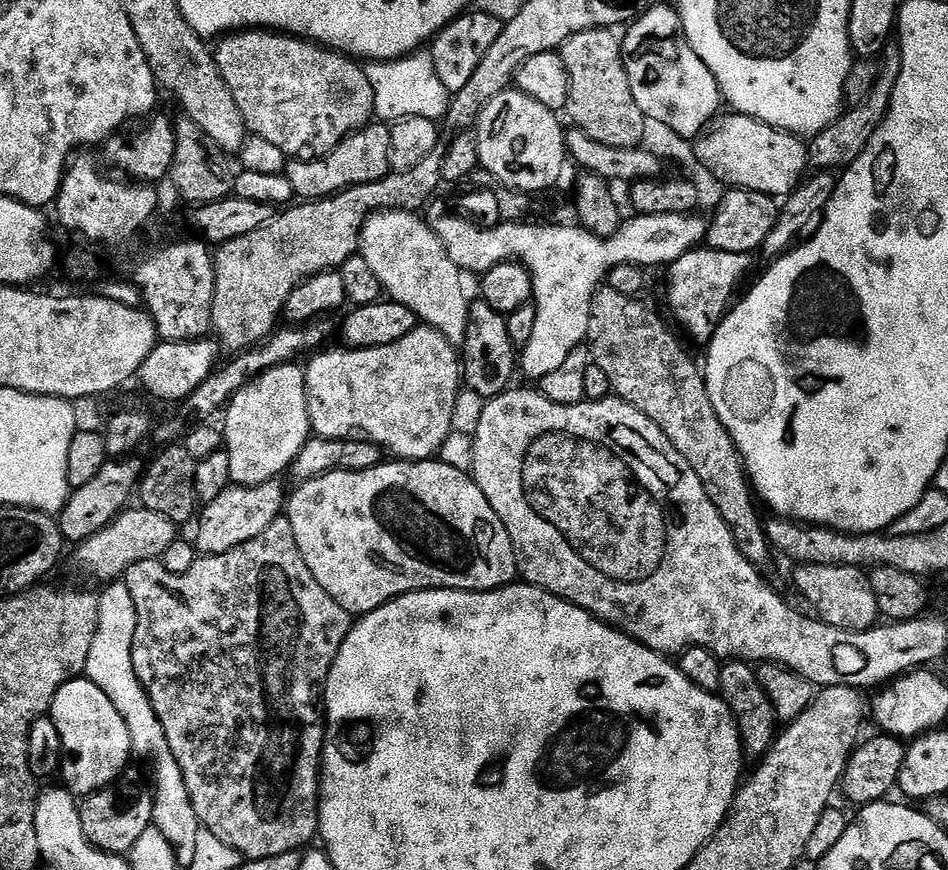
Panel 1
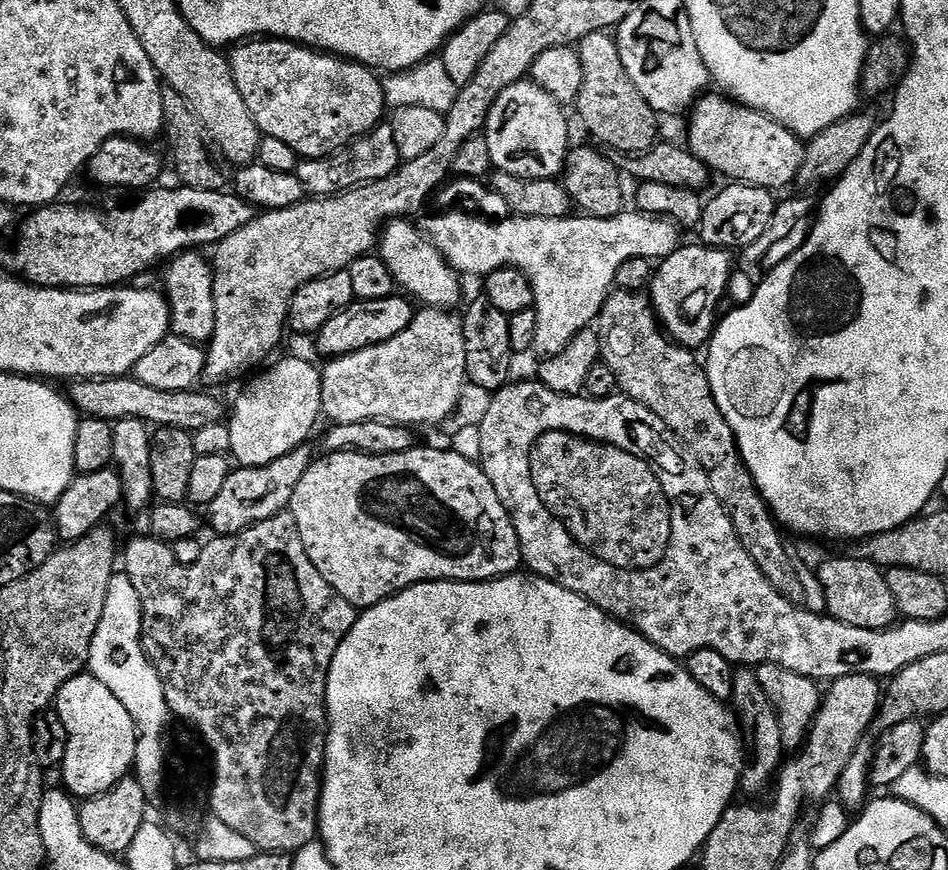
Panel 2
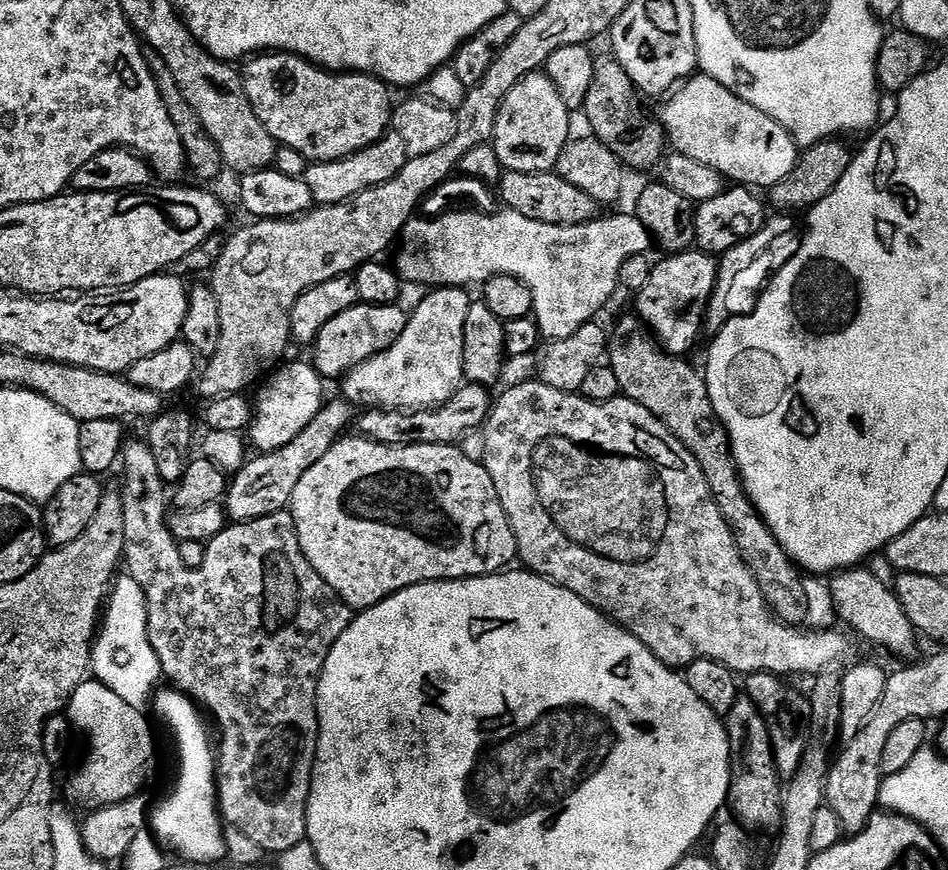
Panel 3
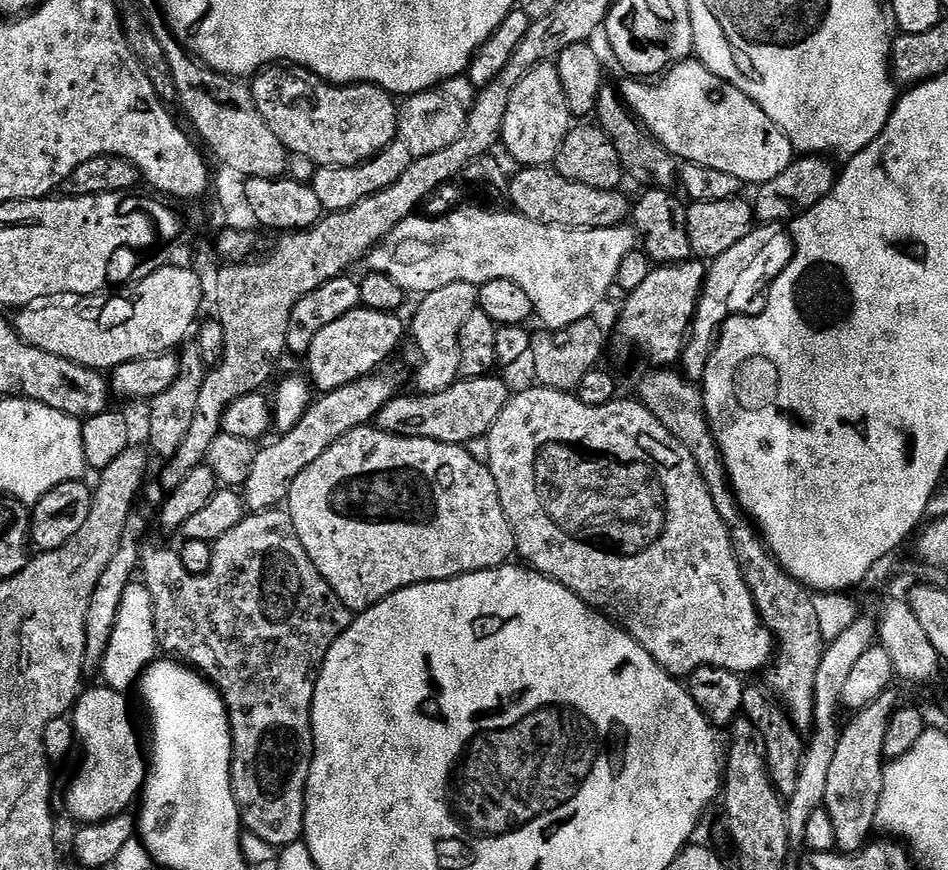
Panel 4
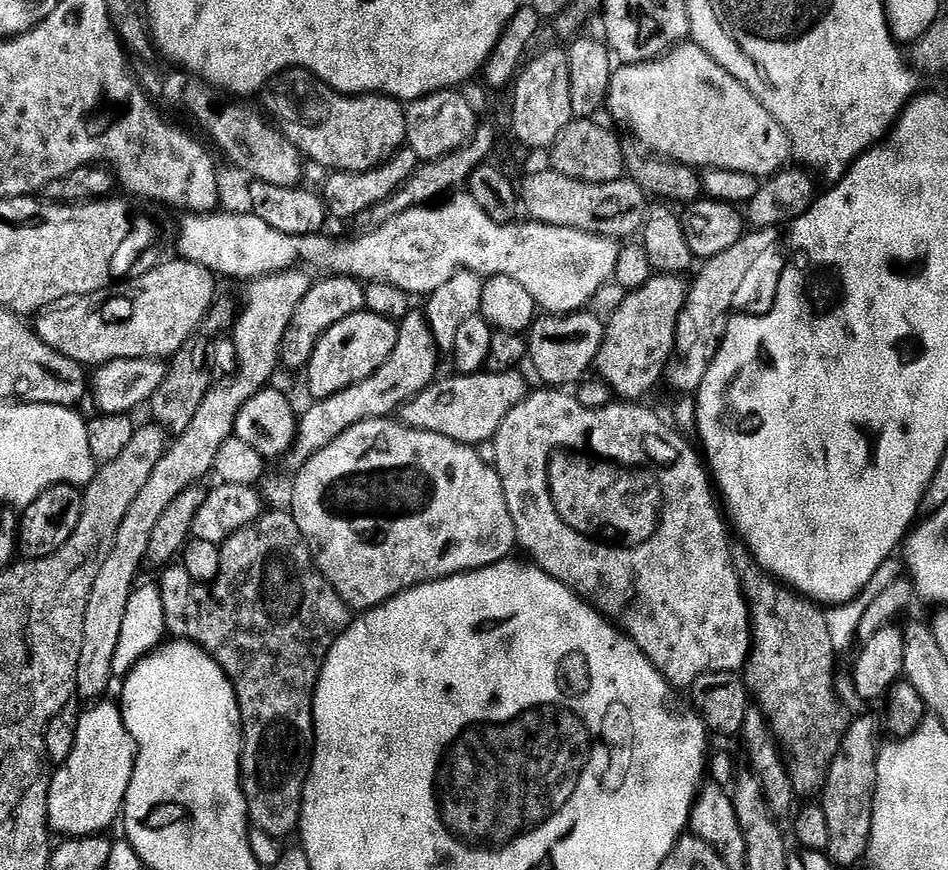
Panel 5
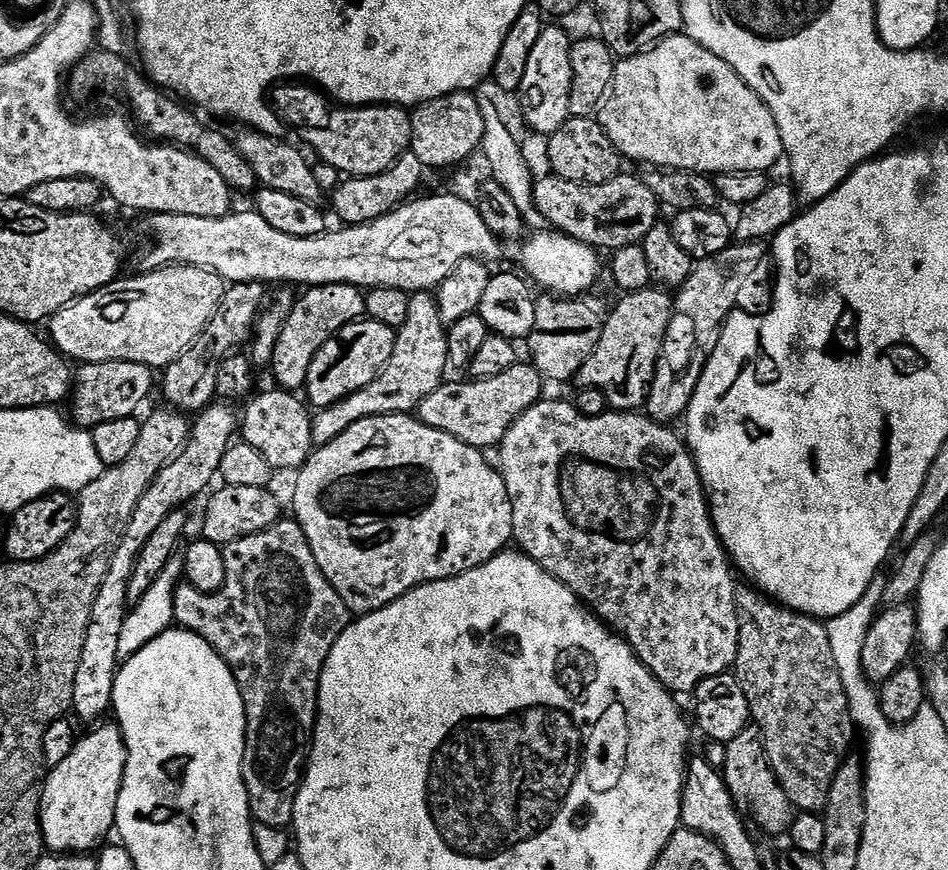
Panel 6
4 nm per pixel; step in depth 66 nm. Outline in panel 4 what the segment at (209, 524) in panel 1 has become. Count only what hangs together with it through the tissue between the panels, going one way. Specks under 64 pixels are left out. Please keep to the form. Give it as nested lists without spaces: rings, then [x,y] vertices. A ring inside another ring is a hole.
[[[394,373],[385,376],[373,374],[362,380],[355,380],[338,390],[330,390],[317,395],[301,420],[289,432],[283,433],[273,444],[265,443],[257,451],[254,466],[250,466],[250,478],[242,485],[244,507],[249,513],[267,512],[283,505],[288,498],[288,488],[310,466],[310,462],[318,462],[334,442],[338,442],[346,434],[356,428],[363,428],[375,421],[378,410],[386,406],[401,391],[400,380]]]

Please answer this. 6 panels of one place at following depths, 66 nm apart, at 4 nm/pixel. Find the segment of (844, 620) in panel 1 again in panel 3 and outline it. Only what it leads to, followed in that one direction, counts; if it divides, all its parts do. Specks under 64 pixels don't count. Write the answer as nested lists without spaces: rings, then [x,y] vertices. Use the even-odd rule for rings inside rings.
[[[857,566],[842,572],[837,572],[831,577],[832,601],[836,607],[837,617],[844,620],[864,640],[893,652],[896,656],[917,655],[916,640],[918,633],[915,626],[906,618],[906,610],[902,610],[902,602],[891,587],[888,588],[872,572],[867,572],[867,567]]]

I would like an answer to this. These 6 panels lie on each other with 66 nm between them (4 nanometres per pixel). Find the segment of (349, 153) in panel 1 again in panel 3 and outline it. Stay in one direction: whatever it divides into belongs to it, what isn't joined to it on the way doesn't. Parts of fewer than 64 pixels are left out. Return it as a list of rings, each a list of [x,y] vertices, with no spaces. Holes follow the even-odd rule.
[[[389,130],[381,140],[374,142],[374,146],[368,146],[366,150],[355,152],[334,162],[309,163],[302,178],[306,186],[318,190],[318,200],[321,205],[341,204],[374,186],[382,186],[382,182],[390,182],[401,172],[402,166],[406,166],[409,159],[402,137]]]

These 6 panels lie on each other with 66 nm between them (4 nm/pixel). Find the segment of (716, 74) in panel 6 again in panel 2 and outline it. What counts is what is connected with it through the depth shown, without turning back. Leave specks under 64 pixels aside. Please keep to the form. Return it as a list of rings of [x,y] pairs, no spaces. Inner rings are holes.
[[[705,94],[691,109],[687,147],[713,173],[721,172],[732,182],[777,190],[791,185],[802,166],[805,145],[801,137],[786,130],[777,120],[745,108],[727,95]]]

